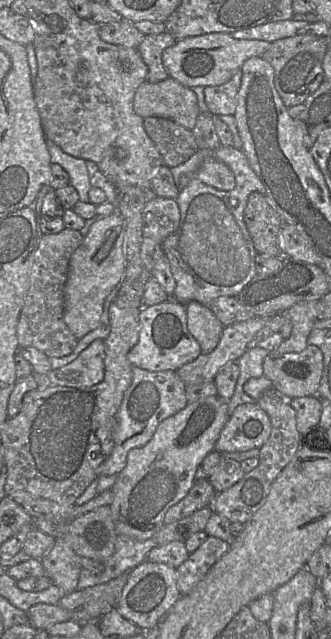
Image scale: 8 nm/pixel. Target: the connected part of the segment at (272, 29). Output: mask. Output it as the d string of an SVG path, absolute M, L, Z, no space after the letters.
M281 20L258 25L253 28L239 30L229 33L236 39L264 40L270 43L279 39L292 37L300 34L300 30L311 22L299 20Z

